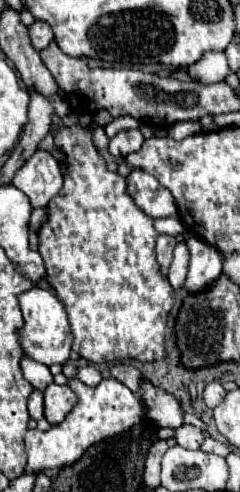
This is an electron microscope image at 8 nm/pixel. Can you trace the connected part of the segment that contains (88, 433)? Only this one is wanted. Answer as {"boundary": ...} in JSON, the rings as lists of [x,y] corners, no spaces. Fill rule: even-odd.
{"boundary":[[[79,380],[67,382],[79,396],[77,406],[67,414],[67,418],[51,426],[51,430],[41,432],[37,428],[27,430],[25,434],[25,446],[29,450],[29,462],[25,472],[41,472],[45,468],[57,468],[73,464],[81,458],[81,454],[95,442],[117,436],[125,430],[129,430],[133,424],[137,424],[143,418],[143,406],[137,402],[137,396],[121,382],[117,380],[103,380],[99,386],[89,388]]]}

